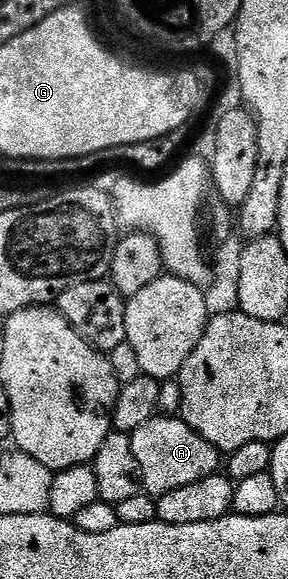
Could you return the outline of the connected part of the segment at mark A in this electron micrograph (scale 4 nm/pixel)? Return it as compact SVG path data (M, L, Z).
M155 415L148 422L142 423L130 436L134 447L134 459L138 459L140 468L140 484L151 497L161 497L166 495L166 491L186 487L186 483L198 483L198 479L206 479L221 468L220 450L214 448L206 439L202 439L202 435L198 435L198 431L191 429L179 416Z

